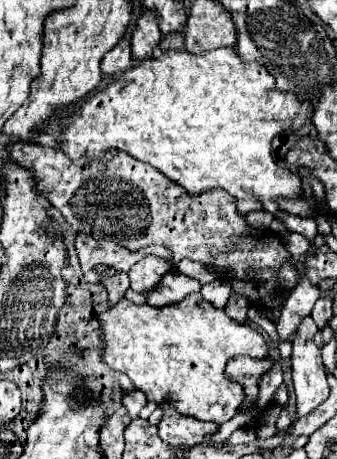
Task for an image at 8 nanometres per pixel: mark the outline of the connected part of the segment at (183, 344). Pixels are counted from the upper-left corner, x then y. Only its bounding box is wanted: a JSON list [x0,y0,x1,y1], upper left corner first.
[97,294,267,424]

